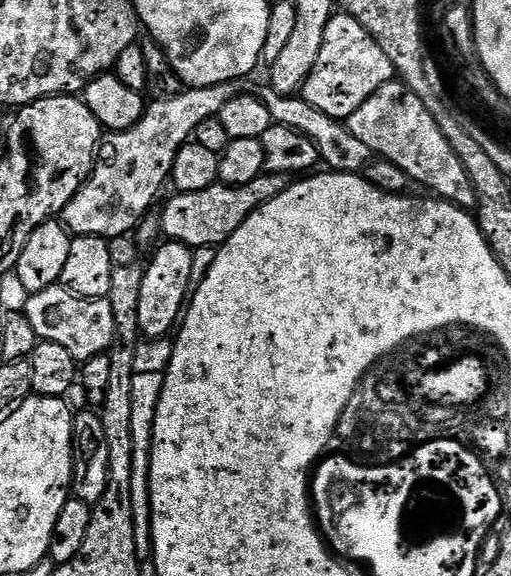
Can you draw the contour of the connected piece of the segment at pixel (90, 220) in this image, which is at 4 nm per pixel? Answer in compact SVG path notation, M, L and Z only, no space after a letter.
M249 80L225 81L212 87L183 88L180 95L175 97L160 97L151 100L146 110L131 129L125 129L119 133L107 132L104 140L98 147L98 156L94 162L94 169L88 180L82 182L80 191L72 195L72 199L62 209L60 220L74 237L105 237L115 239L125 233L133 234L142 220L151 212L154 200L162 193L162 188L170 181L172 163L176 163L176 155L180 147L184 147L187 141L194 135L194 129L204 123L204 119L217 117L218 112L228 103L228 99L239 97L241 93L251 92L252 86Z

